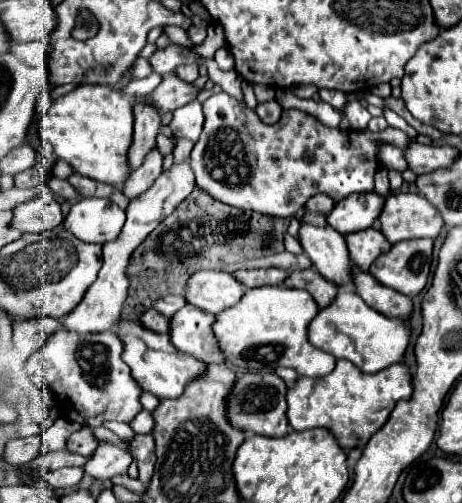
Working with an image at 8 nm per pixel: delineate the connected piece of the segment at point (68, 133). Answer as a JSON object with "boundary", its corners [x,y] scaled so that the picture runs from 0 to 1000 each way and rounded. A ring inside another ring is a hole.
{"boundary":[[[171,169],[128,193],[84,243],[89,282],[115,292],[115,304],[145,320],[158,340],[214,364],[266,372],[284,348],[275,304],[288,284],[288,205],[262,181],[223,169]]]}

